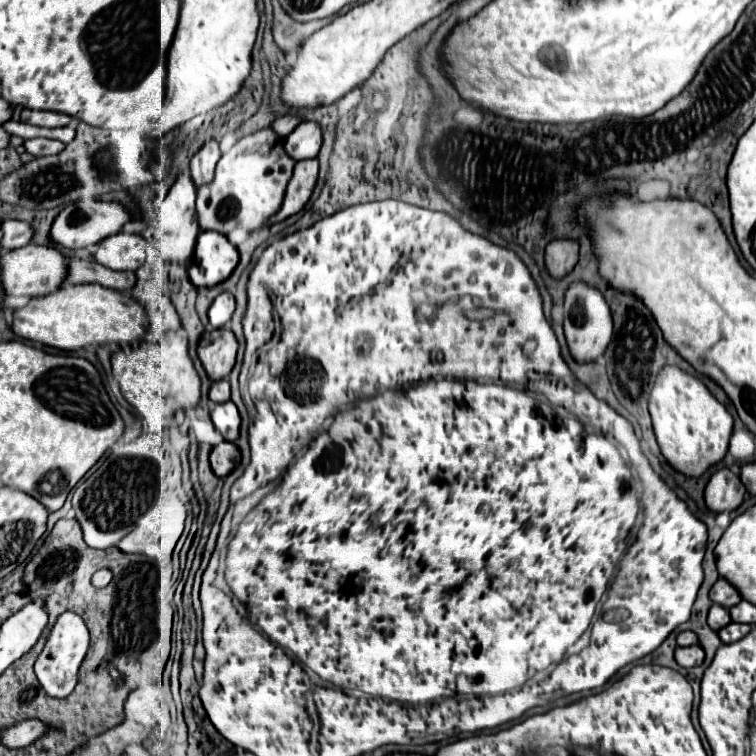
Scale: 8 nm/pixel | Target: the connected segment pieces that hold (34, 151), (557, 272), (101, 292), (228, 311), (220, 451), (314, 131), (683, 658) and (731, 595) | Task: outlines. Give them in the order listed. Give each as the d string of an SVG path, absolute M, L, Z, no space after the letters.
M32 138L24 142L26 152L30 152L32 156L48 156L48 154L58 154L62 152L66 144L60 140L50 140L50 138Z
M558 238L546 246L546 268L554 278L568 274L578 262L578 240Z
M68 284L46 296L30 298L26 306L16 308L12 314L12 332L16 336L54 346L60 350L78 350L88 344L128 344L134 346L142 340L148 320L140 304L126 292L110 290L98 284Z
M222 292L220 296L216 296L212 306L210 306L210 310L208 310L208 318L210 318L212 328L226 326L226 322L234 314L234 308L236 308L236 302L234 302L232 292Z
M220 442L210 452L210 466L214 474L220 478L230 474L238 462L240 462L240 450L234 442Z
M300 122L296 130L284 140L286 154L296 162L316 158L320 144L322 144L322 132L314 122Z
M688 646L688 648L676 648L676 662L682 668L694 668L704 662L704 650L700 646Z
M718 578L718 582L710 590L710 598L712 598L712 602L722 604L724 608L732 608L734 604L738 604L742 600L742 594L726 578Z

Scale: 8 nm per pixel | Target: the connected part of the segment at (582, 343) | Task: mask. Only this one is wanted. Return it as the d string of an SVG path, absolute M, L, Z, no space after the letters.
M572 282L564 294L564 334L572 356L578 362L596 360L610 342L612 336L612 314L602 292L586 282Z

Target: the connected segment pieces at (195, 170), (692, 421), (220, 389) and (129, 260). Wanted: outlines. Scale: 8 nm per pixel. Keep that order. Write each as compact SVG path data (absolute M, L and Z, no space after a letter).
M210 138L190 160L190 170L192 170L192 180L196 186L202 186L206 182L212 180L214 176L214 168L216 168L216 162L220 160L222 152L220 152L220 146L214 138Z
M672 364L662 366L648 400L648 410L660 450L678 472L686 476L700 476L708 466L724 458L734 418L696 376Z
M228 380L212 382L208 396L210 396L212 402L228 402L230 400L230 384L228 384Z
M112 234L98 242L94 260L114 270L136 270L146 258L146 240L140 234Z

